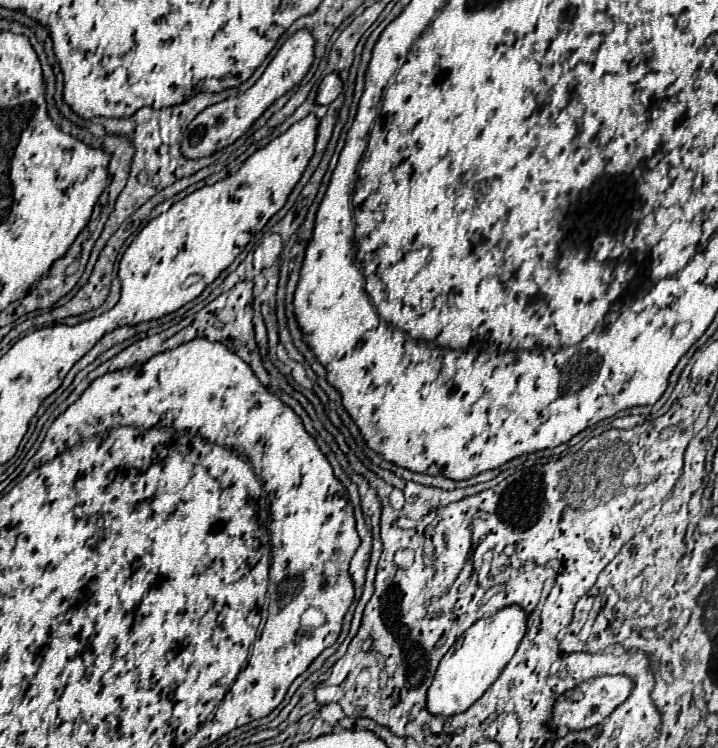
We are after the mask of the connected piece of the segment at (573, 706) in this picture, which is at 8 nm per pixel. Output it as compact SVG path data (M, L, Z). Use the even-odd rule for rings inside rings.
M597 676L593 680L587 680L579 686L575 686L573 690L561 694L555 702L555 710L553 716L549 720L549 728L559 728L559 726L567 726L571 730L583 730L583 728L593 728L597 724L601 724L617 706L621 706L629 694L633 692L633 680L629 676Z

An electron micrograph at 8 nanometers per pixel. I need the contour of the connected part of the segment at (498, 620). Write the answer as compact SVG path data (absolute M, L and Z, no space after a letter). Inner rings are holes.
M519 604L501 608L493 616L479 618L473 626L469 626L439 662L427 692L427 710L435 716L453 716L465 712L499 678L525 636L525 628L527 612Z

